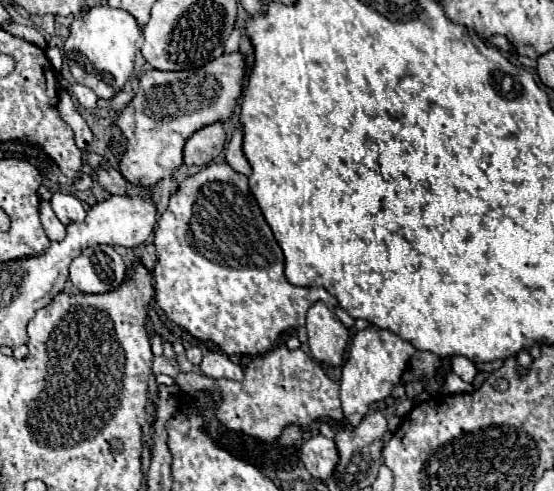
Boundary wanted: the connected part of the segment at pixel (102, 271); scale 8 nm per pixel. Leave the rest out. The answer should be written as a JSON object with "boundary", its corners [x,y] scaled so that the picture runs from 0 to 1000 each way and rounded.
{"boundary":[[[200,499],[157,503],[125,544],[128,576],[161,601],[208,593],[229,564],[226,532]]]}

